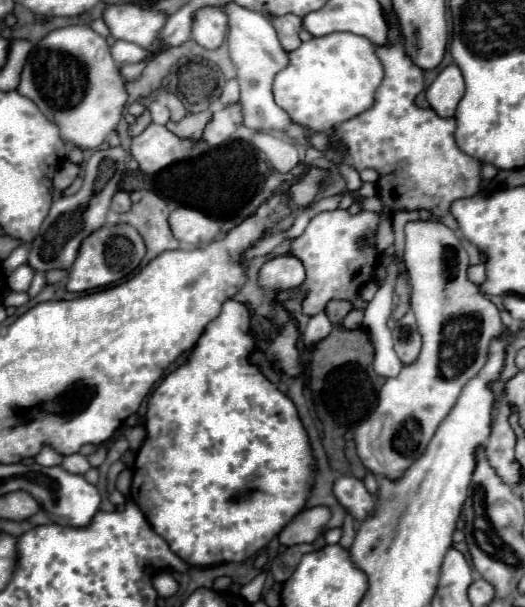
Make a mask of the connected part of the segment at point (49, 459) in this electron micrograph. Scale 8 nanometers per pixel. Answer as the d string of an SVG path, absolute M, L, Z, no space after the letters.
M43 446L43 450L35 456L35 462L37 464L43 464L43 466L55 466L55 464L61 464L63 456L59 452L55 452L51 446Z

